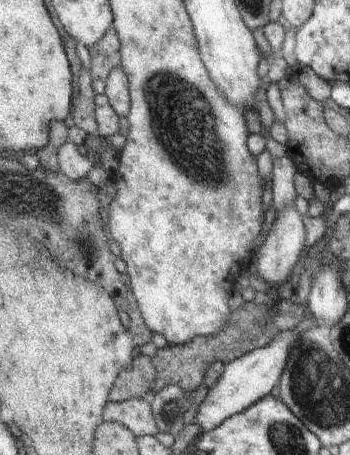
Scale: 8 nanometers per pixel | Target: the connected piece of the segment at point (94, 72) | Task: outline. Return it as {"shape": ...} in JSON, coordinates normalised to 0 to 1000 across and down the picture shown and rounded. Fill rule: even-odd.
{"shape":[[[326,57],[269,103],[251,105],[260,125],[260,185],[274,207],[300,204],[311,160],[346,143],[340,81]]]}

